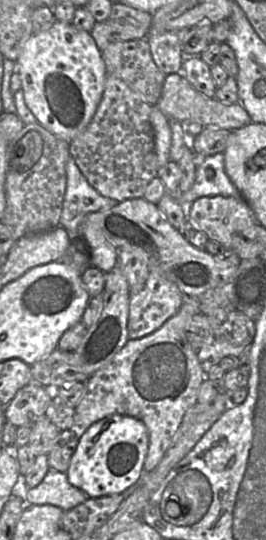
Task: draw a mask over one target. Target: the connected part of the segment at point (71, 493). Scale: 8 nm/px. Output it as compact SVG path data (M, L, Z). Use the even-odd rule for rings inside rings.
M49 469L43 480L26 491L26 499L32 505L50 504L63 511L83 503L88 496L71 485L65 472Z

